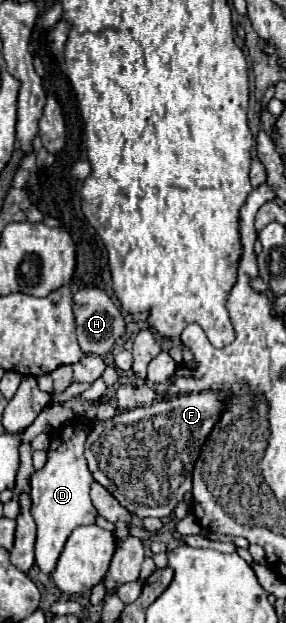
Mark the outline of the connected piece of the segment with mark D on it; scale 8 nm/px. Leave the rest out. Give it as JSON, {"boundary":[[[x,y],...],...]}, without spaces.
{"boundary":[[[72,423],[60,427],[60,431],[50,433],[48,461],[44,469],[36,471],[30,479],[30,513],[36,521],[36,565],[42,573],[52,573],[56,569],[58,557],[64,549],[68,535],[80,525],[92,525],[96,519],[96,509],[90,501],[92,475],[84,459],[84,443],[88,435],[88,423]]]}

